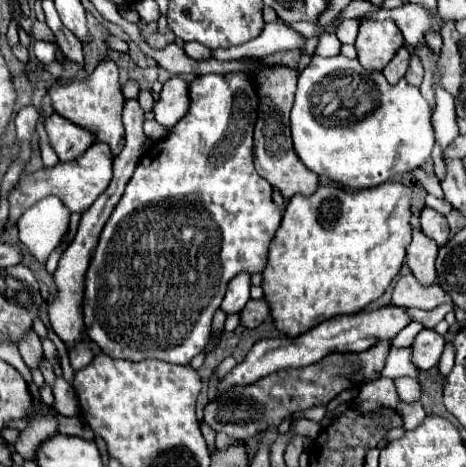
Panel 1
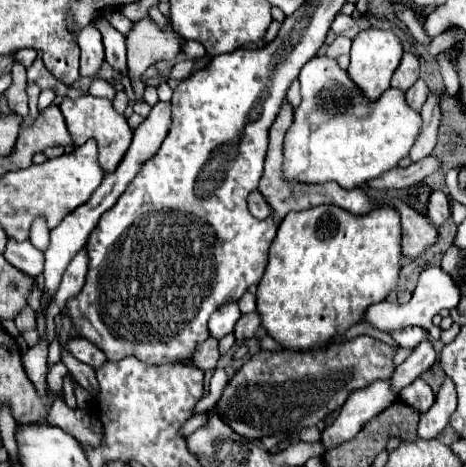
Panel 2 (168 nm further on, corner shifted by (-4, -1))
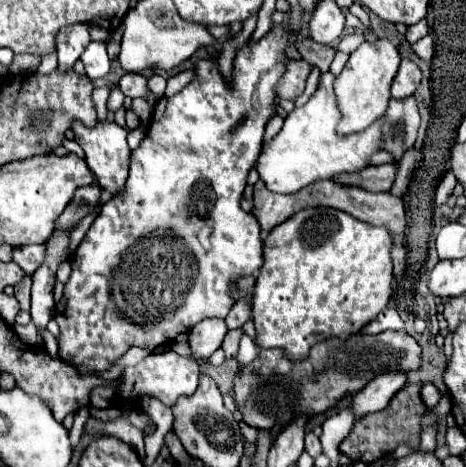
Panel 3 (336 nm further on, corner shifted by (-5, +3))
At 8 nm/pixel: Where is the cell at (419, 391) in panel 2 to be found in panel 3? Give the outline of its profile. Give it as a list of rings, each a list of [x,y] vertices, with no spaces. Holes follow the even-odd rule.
[[[422,383],[422,389],[420,389],[420,395],[424,399],[424,403],[428,407],[434,407],[440,399],[440,391],[436,389],[436,385],[430,385],[430,383]]]

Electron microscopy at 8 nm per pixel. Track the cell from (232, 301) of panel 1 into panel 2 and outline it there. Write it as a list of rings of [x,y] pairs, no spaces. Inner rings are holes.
[[[229,303],[229,305],[223,305],[221,309],[217,309],[213,313],[213,317],[209,319],[209,333],[211,333],[211,337],[221,339],[221,337],[233,333],[233,327],[235,327],[239,317],[241,317],[241,313],[239,313],[237,303]]]

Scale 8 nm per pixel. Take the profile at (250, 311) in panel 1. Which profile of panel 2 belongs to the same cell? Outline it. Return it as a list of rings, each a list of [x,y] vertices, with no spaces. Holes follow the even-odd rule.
[[[247,313],[247,315],[241,315],[241,319],[237,321],[235,325],[235,341],[245,341],[245,339],[251,339],[257,335],[259,331],[259,325],[261,325],[261,319],[257,313]]]

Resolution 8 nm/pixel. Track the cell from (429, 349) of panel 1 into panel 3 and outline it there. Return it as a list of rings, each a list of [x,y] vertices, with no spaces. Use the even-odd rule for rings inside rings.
[[[386,371],[378,377],[374,377],[374,381],[370,381],[366,385],[366,389],[352,395],[350,405],[356,413],[356,417],[364,417],[366,413],[382,411],[390,403],[390,399],[406,385],[406,381],[408,381],[408,373],[404,373],[404,371]]]

